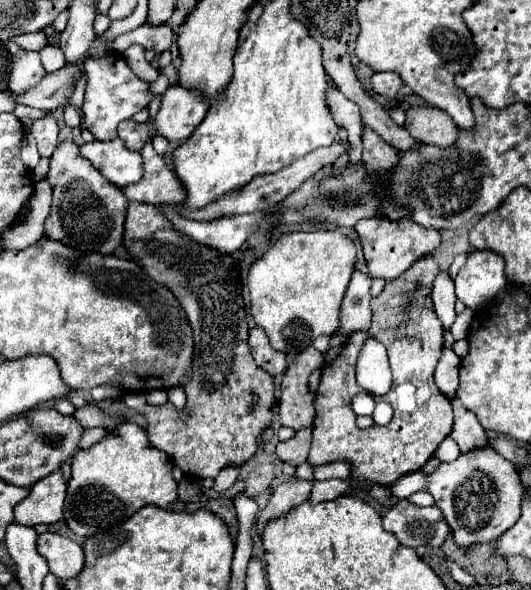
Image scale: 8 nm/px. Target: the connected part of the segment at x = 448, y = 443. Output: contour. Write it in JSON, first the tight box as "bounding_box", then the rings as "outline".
{"bounding_box":[435,436,459,462],"outline":[[[447,436],[441,444],[439,444],[439,448],[435,450],[435,458],[439,458],[441,462],[451,462],[451,460],[455,460],[457,456],[459,456],[459,446]]]}

